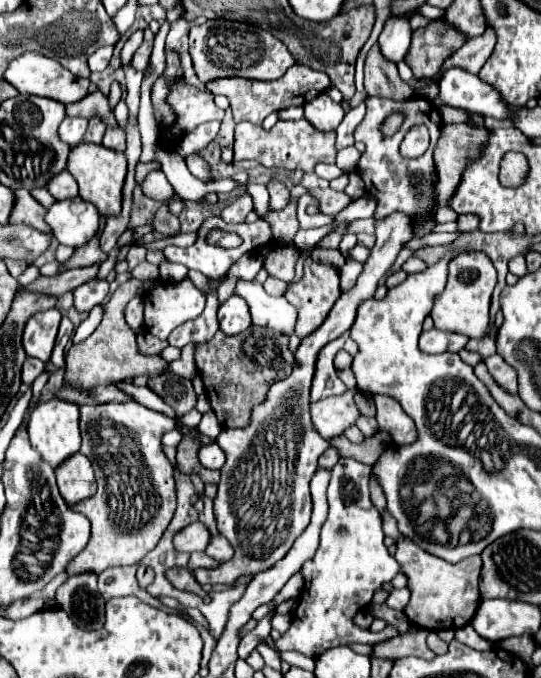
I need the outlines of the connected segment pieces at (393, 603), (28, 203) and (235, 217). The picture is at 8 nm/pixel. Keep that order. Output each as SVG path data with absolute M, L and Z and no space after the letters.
M393 589L393 591L389 593L389 599L387 599L387 605L389 605L391 609L397 609L397 611L403 611L403 609L405 609L405 605L409 603L409 597L411 597L409 589Z
M27 189L15 191L17 191L17 207L13 207L13 217L9 217L9 223L25 223L35 227L37 231L51 233L49 225L45 223L47 207L43 207Z
M245 195L245 197L239 197L237 201L233 201L229 207L225 207L221 213L221 219L225 223L243 223L247 213L251 213L251 211L253 211L251 195Z

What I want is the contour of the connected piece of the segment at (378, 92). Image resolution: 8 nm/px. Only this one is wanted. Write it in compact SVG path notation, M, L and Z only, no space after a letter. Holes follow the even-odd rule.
M373 45L373 49L369 51L369 57L365 61L365 77L367 77L365 87L369 95L393 99L393 101L407 101L413 95L413 89L405 81L401 81L397 73L397 65L381 57L379 45ZM367 73L373 75L373 79L369 79Z

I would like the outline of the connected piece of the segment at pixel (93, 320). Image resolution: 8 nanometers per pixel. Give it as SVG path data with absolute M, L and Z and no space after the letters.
M97 305L97 307L93 307L91 309L91 313L89 313L89 317L75 329L75 337L73 337L73 343L79 343L79 341L83 341L83 339L87 339L91 333L93 333L93 329L99 325L99 321L101 321L101 317L103 317L103 305Z

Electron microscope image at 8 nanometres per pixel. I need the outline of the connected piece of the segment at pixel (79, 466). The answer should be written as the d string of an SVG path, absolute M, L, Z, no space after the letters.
M75 453L69 461L65 461L65 465L61 465L61 469L55 471L55 475L61 497L69 507L93 497L97 489L91 461L83 453Z

